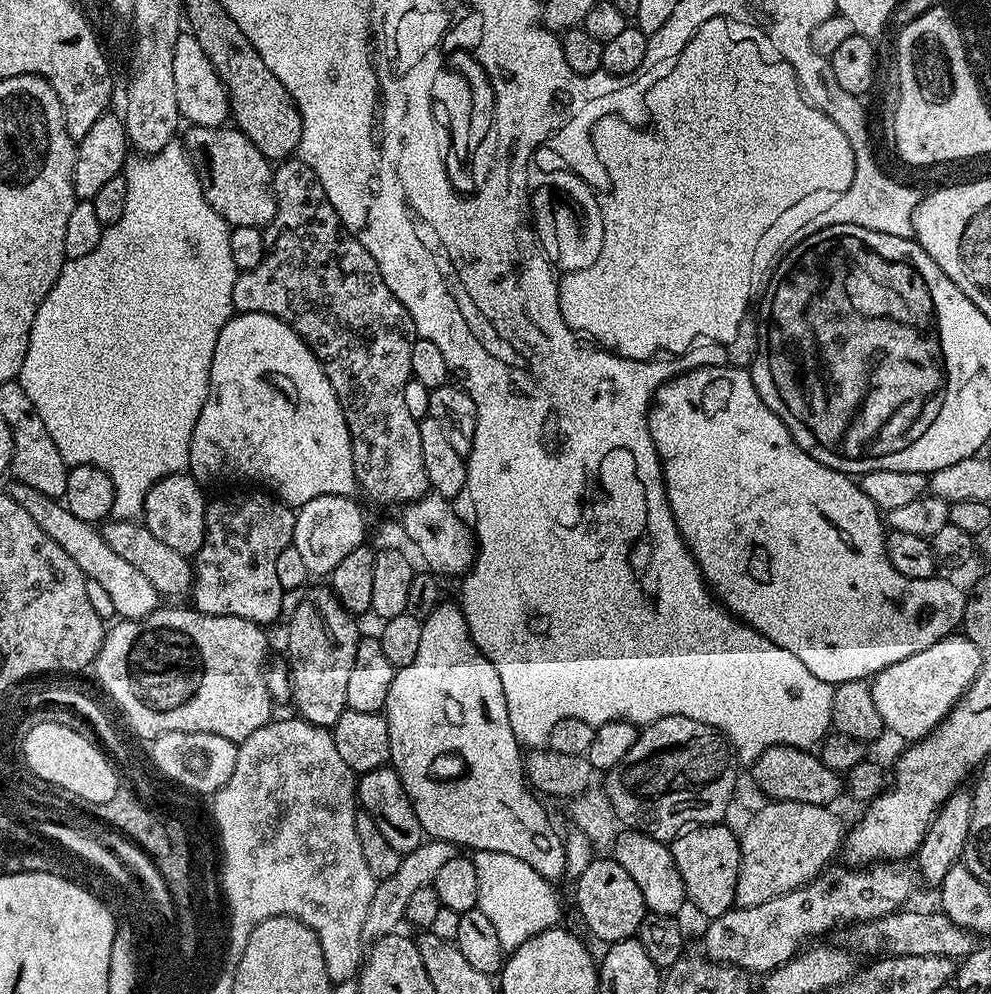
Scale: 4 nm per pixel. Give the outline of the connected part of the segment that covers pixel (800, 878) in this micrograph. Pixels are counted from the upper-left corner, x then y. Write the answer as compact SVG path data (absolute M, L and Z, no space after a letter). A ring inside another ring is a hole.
M764 802L749 818L744 832L739 833L740 869L736 887L739 907L758 906L796 888L803 888L833 863L832 855L841 851L846 839L846 828L840 825L832 810L810 802Z

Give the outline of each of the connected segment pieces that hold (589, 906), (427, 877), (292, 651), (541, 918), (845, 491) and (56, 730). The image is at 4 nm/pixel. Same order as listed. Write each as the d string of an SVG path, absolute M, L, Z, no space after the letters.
M593 858L582 870L580 876L575 877L576 908L584 919L584 924L597 936L604 940L605 945L613 944L619 940L630 940L640 929L642 918L646 915L642 890L638 890L634 878L615 860L607 858L600 860Z
M425 839L423 844L413 852L403 853L400 857L400 865L390 878L379 881L374 890L374 898L370 898L370 910L366 910L366 922L364 923L365 941L375 942L381 936L387 936L389 932L397 931L404 920L404 911L410 903L414 890L430 888L434 878L438 878L438 870L442 870L445 862L450 862L458 854L454 844L448 844L445 840Z
M331 587L316 588L313 592L303 593L304 601L292 612L288 620L288 677L292 680L291 703L296 704L299 719L319 728L331 729L348 707L346 702L346 685L350 679L350 670L354 667L354 654L358 654L358 642L361 629L356 629L353 613L347 612L344 603L336 597Z
M480 854L475 857L476 869L478 870L478 907L482 910L482 914L486 914L486 918L490 918L490 923L494 925L494 930L498 930L498 939L501 940L502 946L506 950L513 950L518 946L522 946L524 942L531 936L537 936L539 932L545 932L547 928L555 928L561 923L560 920L560 896L556 893L557 885L553 881L542 878L542 874L538 874L536 868L531 868L526 862L516 860L512 856L502 856L499 854Z
M724 364L706 365L667 380L652 398L652 406L648 409L648 429L656 452L660 455L664 489L674 522L686 546L692 551L692 557L712 589L713 596L741 624L748 625L770 642L782 646L782 650L790 650L790 654L794 654L794 658L798 658L798 662L802 662L802 666L806 666L814 678L822 678L822 682L833 686L851 680L868 680L886 670L886 666L894 666L894 662L902 662L902 658L910 658L910 654L918 654L918 650L934 646L934 642L953 635L963 625L965 589L960 589L952 580L940 580L939 575L906 578L906 574L898 574L898 570L890 566L890 558L884 553L886 528L880 509L873 506L866 494L862 494L859 483L849 473L822 466L800 449L782 418L778 418L778 414L774 414L774 410L762 402L749 369Z
M55 720L34 726L24 742L26 766L38 778L54 787L60 787L76 800L85 800L89 806L110 802L110 798L114 798L122 788L117 765L109 759L105 749L95 739L87 740L78 731L75 727L57 724Z

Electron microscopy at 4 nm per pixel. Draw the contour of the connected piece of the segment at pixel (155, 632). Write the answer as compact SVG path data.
M158 606L146 618L141 620L125 620L121 619L120 624L113 623L107 629L104 641L100 647L100 653L96 655L94 665L94 673L100 679L102 687L108 691L108 696L121 708L120 712L123 717L131 717L132 724L139 729L143 736L161 736L167 732L213 732L222 738L239 742L250 738L250 734L254 734L254 730L258 730L262 726L266 726L274 716L272 707L274 701L266 686L266 661L268 656L268 636L261 625L243 620L242 618L234 618L233 616L208 616L203 610L197 610L195 607L188 608L164 608Z

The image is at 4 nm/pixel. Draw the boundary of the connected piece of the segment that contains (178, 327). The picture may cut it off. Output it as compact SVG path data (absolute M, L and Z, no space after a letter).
M168 172L166 196L164 180L162 192L150 180L132 180L132 204L126 204L126 210L122 210L122 218L105 227L98 246L90 250L86 258L65 259L50 294L46 294L42 306L38 306L18 383L22 390L26 390L26 398L34 402L34 410L38 410L38 418L42 418L50 438L54 438L54 446L58 446L58 454L62 454L64 463L69 466L94 466L107 474L110 482L114 482L116 497L111 519L136 520L143 517L144 503L154 485L174 472L184 472L187 469L194 426L208 397L214 342L218 342L222 326L226 326L226 322L234 314L232 295L237 275L234 258L230 258L230 225L212 209L210 202L201 197L200 180L180 180L180 172Z

